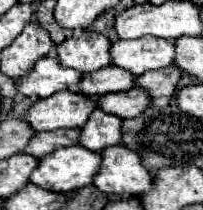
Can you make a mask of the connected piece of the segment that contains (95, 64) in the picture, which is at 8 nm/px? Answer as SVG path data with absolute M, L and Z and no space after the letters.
M83 30L57 46L57 56L63 66L79 72L95 72L111 66L111 40L103 34Z

